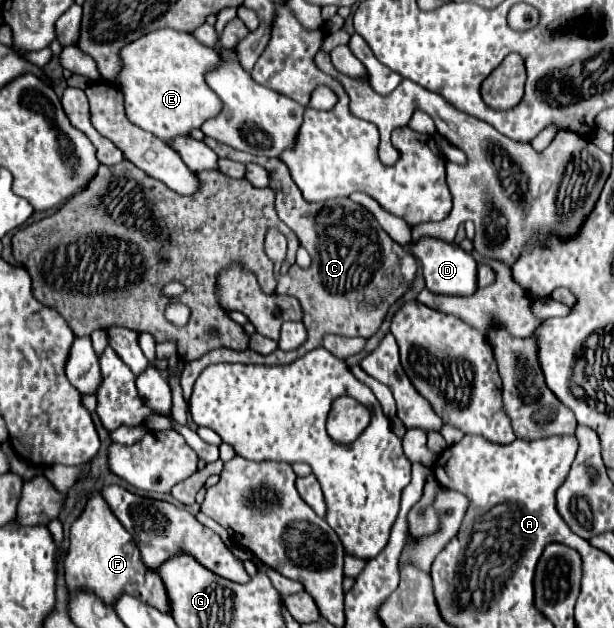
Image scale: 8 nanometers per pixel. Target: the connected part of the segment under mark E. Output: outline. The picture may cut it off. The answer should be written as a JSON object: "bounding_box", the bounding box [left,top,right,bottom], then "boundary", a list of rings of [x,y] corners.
{"bounding_box":[116,29,222,143],"boundary":[[[158,29],[154,33],[148,33],[122,49],[122,63],[124,67],[116,79],[116,85],[126,97],[124,107],[128,119],[144,131],[150,131],[164,143],[170,143],[176,137],[188,137],[192,129],[200,129],[204,121],[216,117],[222,111],[220,97],[206,85],[206,73],[212,67],[218,67],[222,63],[222,57],[214,47],[202,45],[188,33],[180,33],[174,29]]]}

